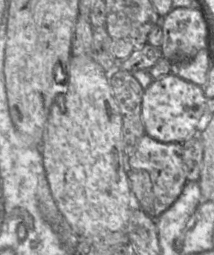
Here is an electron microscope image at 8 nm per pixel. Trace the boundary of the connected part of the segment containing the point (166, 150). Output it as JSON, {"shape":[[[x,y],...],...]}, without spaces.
{"shape":[[[144,135],[135,153],[128,159],[127,166],[130,170],[144,170],[150,175],[154,193],[153,219],[157,219],[174,204],[188,182],[184,172],[182,152],[180,143],[162,143]]]}

